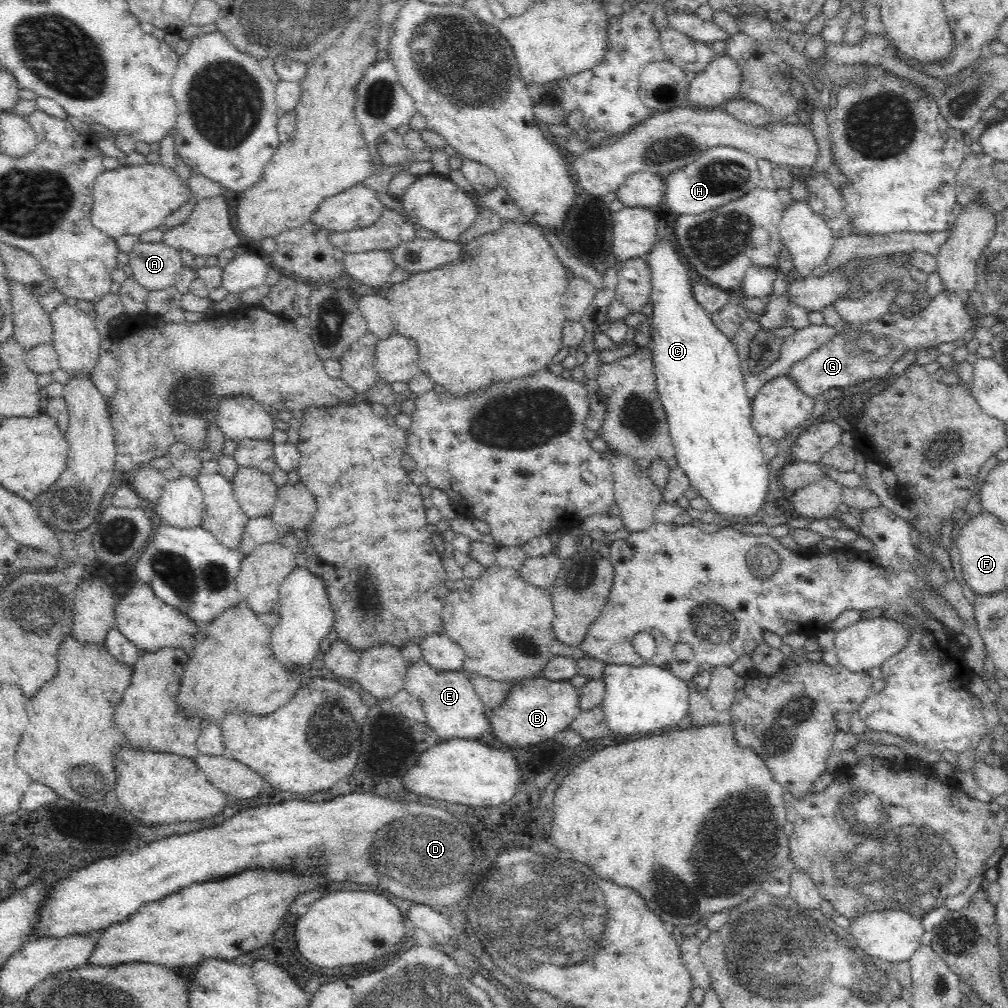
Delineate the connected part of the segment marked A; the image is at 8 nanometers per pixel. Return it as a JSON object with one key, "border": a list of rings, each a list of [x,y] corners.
{"border":[[[163,242],[134,244],[129,253],[132,278],[148,290],[162,290],[175,284],[176,276],[183,269],[180,253]]]}

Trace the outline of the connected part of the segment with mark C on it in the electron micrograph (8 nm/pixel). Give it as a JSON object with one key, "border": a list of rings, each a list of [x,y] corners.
{"border":[[[658,237],[655,245],[647,252],[644,259],[651,272],[651,295],[648,306],[648,321],[651,324],[651,358],[654,363],[659,398],[664,411],[666,412],[669,423],[669,434],[671,435],[675,446],[675,457],[678,460],[678,468],[682,469],[684,474],[688,475],[690,486],[693,486],[694,489],[698,490],[698,496],[706,498],[709,508],[722,514],[722,516],[726,516],[726,518],[732,518],[732,520],[734,520],[736,516],[738,516],[738,518],[750,518],[750,516],[756,514],[764,504],[764,499],[766,498],[766,493],[768,491],[769,482],[767,475],[769,471],[767,466],[768,462],[765,461],[761,452],[759,436],[751,426],[753,416],[751,401],[748,399],[748,394],[746,393],[744,380],[745,372],[742,369],[742,362],[738,357],[736,346],[731,341],[731,338],[728,338],[724,333],[722,333],[722,331],[720,331],[720,329],[718,329],[716,323],[712,321],[710,313],[706,312],[706,309],[696,301],[696,297],[694,297],[694,293],[692,293],[692,284],[694,283],[695,276],[687,264],[682,264],[682,258],[680,258],[678,250],[670,244],[668,238]]]}

